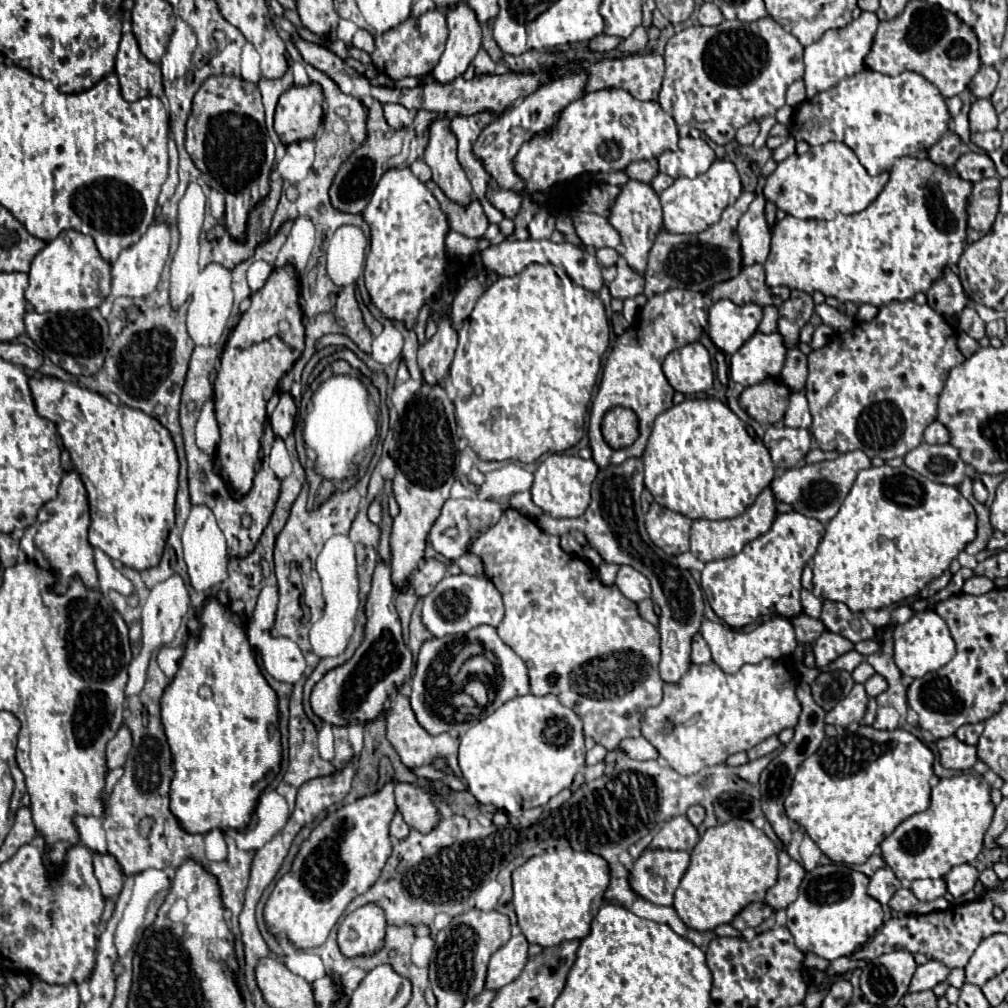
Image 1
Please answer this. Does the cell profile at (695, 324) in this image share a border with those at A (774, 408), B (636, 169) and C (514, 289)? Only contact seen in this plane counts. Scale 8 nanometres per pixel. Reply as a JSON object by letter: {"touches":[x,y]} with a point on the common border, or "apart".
{"A":"apart","B":"apart","C":{"touches":[593,395]}}

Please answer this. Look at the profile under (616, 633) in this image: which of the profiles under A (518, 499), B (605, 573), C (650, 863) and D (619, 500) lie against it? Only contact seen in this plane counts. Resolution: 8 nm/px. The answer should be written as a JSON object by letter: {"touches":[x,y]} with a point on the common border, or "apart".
{"A":{"touches":[522,513]},"B":{"touches":[601,580]},"C":"apart","D":{"touches":[660,655]}}

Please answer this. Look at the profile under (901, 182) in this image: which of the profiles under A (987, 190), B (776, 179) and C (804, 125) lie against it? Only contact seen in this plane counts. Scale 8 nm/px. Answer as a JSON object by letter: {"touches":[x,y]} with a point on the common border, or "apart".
{"A":{"touches":[966,213]},"B":{"touches":[844,214]},"C":{"touches":[899,158]}}

